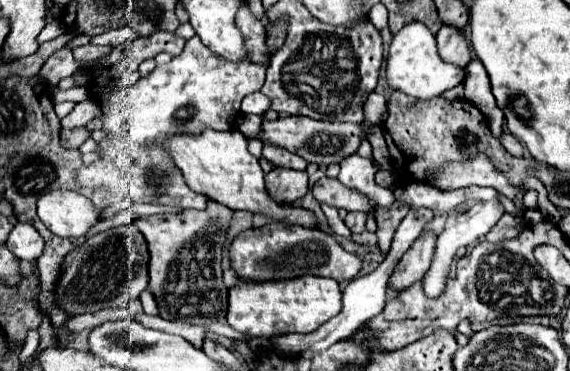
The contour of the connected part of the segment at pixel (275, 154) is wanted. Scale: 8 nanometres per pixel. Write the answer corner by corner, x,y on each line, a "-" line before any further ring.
264,142
262,156
268,158
274,166
284,166
284,168
306,170
306,164
308,164
304,158
298,158
298,154
290,154
288,150
280,150
278,146
270,146
268,142

